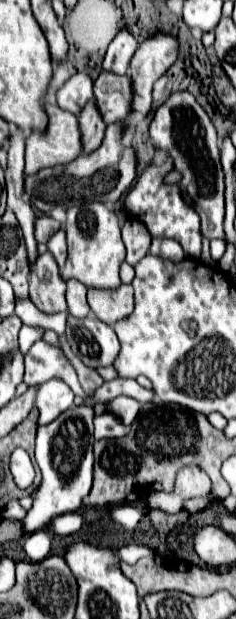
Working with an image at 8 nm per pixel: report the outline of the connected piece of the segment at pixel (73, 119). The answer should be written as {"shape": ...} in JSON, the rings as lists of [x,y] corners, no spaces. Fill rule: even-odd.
{"shape":[[[45,104],[45,114],[49,118],[47,130],[33,130],[25,140],[25,174],[67,164],[81,154],[77,116],[61,110],[57,104]]]}

